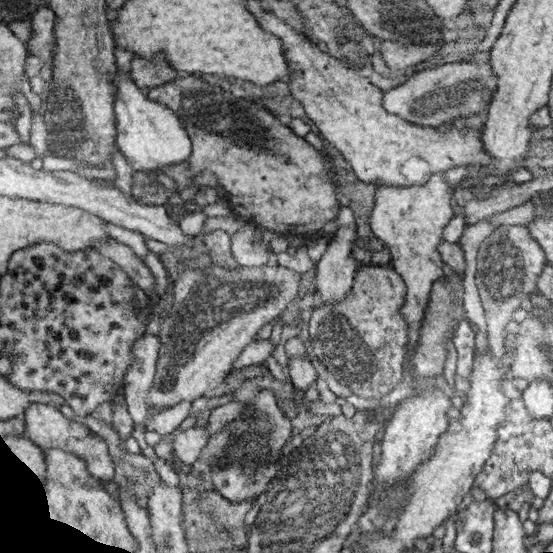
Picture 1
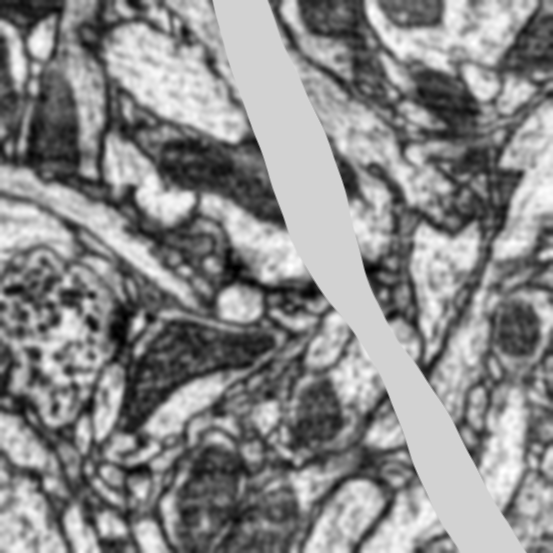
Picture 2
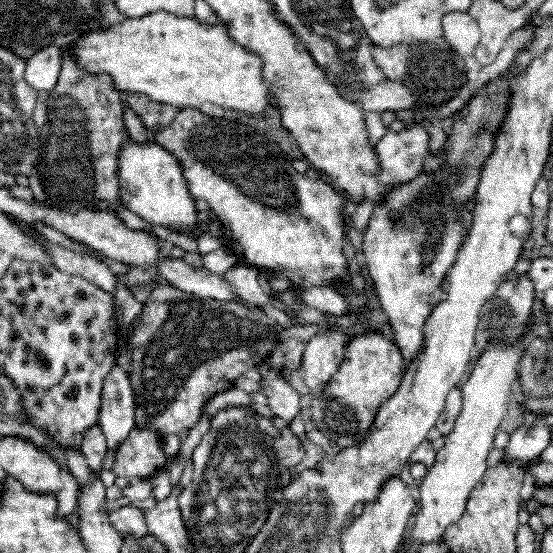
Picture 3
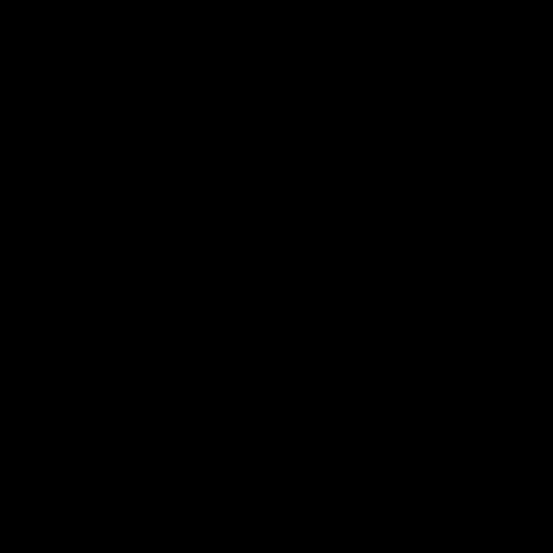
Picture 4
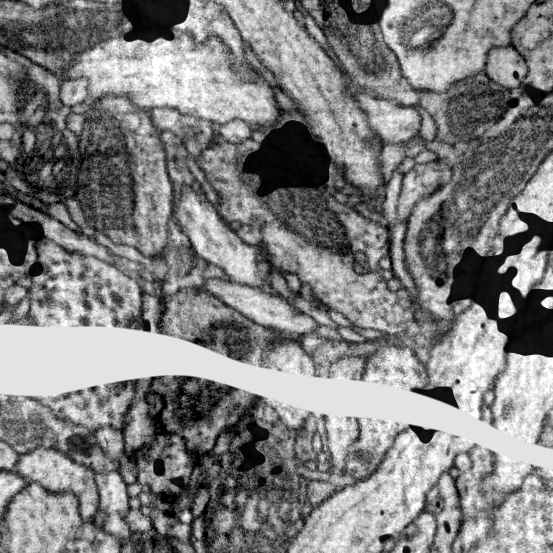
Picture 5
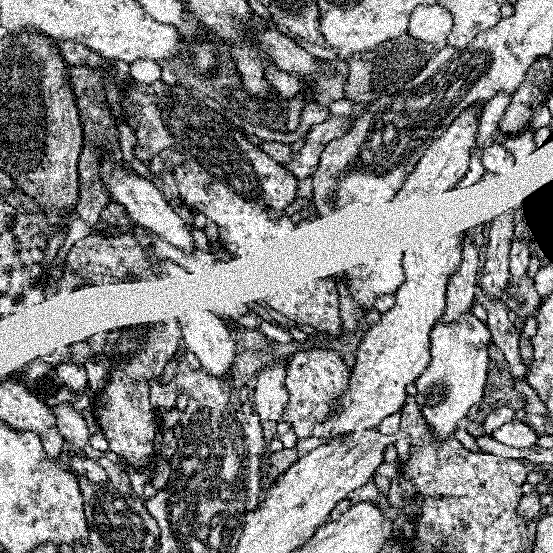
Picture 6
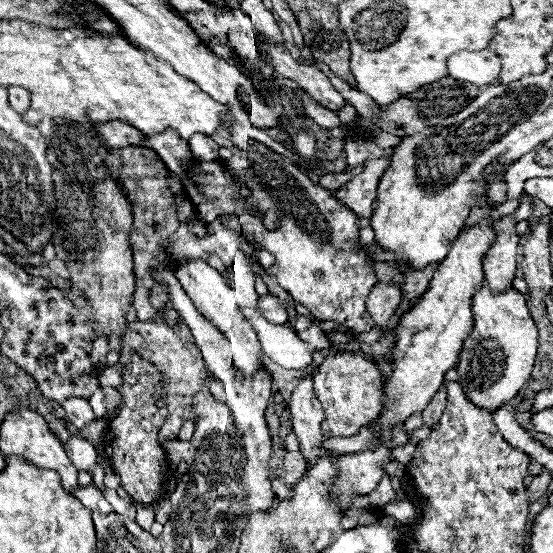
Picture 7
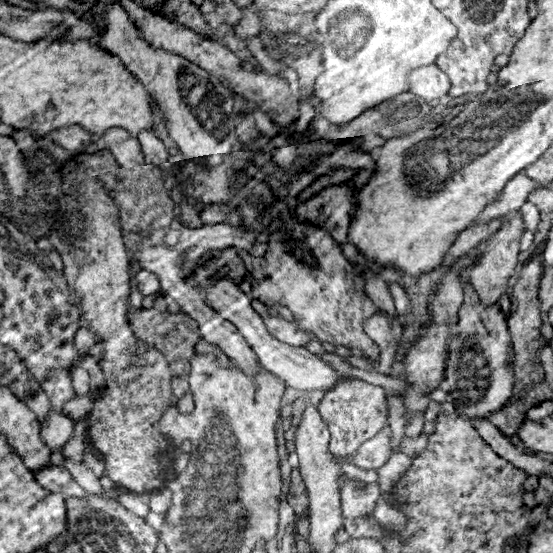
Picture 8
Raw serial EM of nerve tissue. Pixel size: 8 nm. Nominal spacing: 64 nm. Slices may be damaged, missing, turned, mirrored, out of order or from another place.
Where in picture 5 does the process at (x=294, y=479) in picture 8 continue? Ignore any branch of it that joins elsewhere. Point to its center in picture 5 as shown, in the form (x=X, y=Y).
(x=318, y=491)

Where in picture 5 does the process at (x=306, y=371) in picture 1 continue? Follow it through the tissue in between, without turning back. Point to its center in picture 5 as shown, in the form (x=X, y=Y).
(x=287, y=363)

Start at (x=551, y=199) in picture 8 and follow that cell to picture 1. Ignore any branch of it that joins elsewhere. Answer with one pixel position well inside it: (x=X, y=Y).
(x=541, y=118)

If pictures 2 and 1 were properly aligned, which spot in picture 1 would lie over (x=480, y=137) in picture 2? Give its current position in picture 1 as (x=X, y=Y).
(x=464, y=64)

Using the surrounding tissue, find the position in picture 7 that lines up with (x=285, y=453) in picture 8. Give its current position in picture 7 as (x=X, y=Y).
(x=283, y=438)

